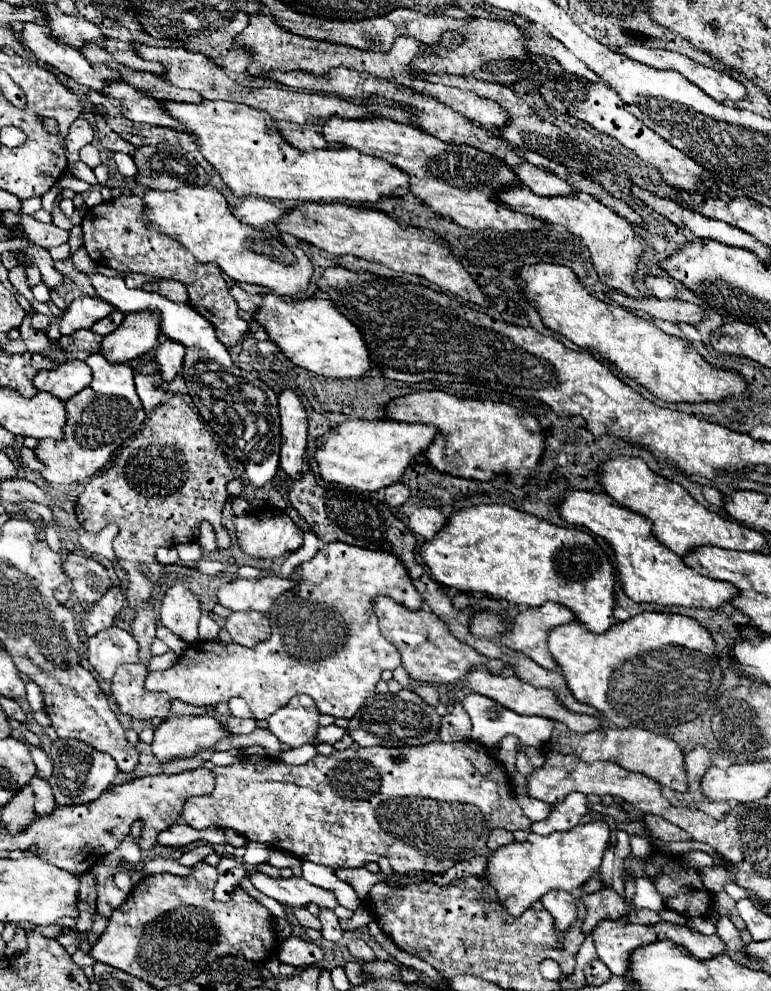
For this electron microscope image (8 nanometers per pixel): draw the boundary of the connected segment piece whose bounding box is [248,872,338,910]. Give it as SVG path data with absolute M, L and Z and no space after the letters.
M250 872L248 876L250 876L250 882L254 882L254 886L260 892L278 900L280 904L306 906L306 904L314 902L314 904L326 906L330 910L334 910L338 906L338 900L336 900L334 892L312 886L302 876L292 876L288 880L282 880L282 878L274 880L274 878L270 878L266 874L260 874L260 872Z

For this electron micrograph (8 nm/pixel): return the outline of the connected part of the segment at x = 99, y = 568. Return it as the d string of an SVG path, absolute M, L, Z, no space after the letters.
M68 554L62 568L70 578L72 592L84 604L98 602L104 596L104 592L108 592L110 588L108 570L88 556Z

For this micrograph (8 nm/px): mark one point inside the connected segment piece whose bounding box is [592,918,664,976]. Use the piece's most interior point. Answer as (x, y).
(615, 941)

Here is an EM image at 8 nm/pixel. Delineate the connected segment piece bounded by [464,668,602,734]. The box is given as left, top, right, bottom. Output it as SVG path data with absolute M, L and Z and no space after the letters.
M472 668L472 672L468 672L466 680L464 680L464 686L468 688L468 692L476 692L476 694L482 694L486 698L492 698L494 702L498 702L500 706L512 710L512 712L518 712L518 714L524 714L524 716L544 716L544 718L550 718L550 720L558 720L562 724L566 724L572 732L576 734L584 734L584 732L592 732L592 730L598 730L602 724L592 718L592 716L582 716L582 714L574 714L574 712L568 712L554 696L554 692L546 690L546 688L534 688L522 680L518 680L516 676L510 676L510 678L502 678L502 676L492 676L490 672L486 672L484 668Z

